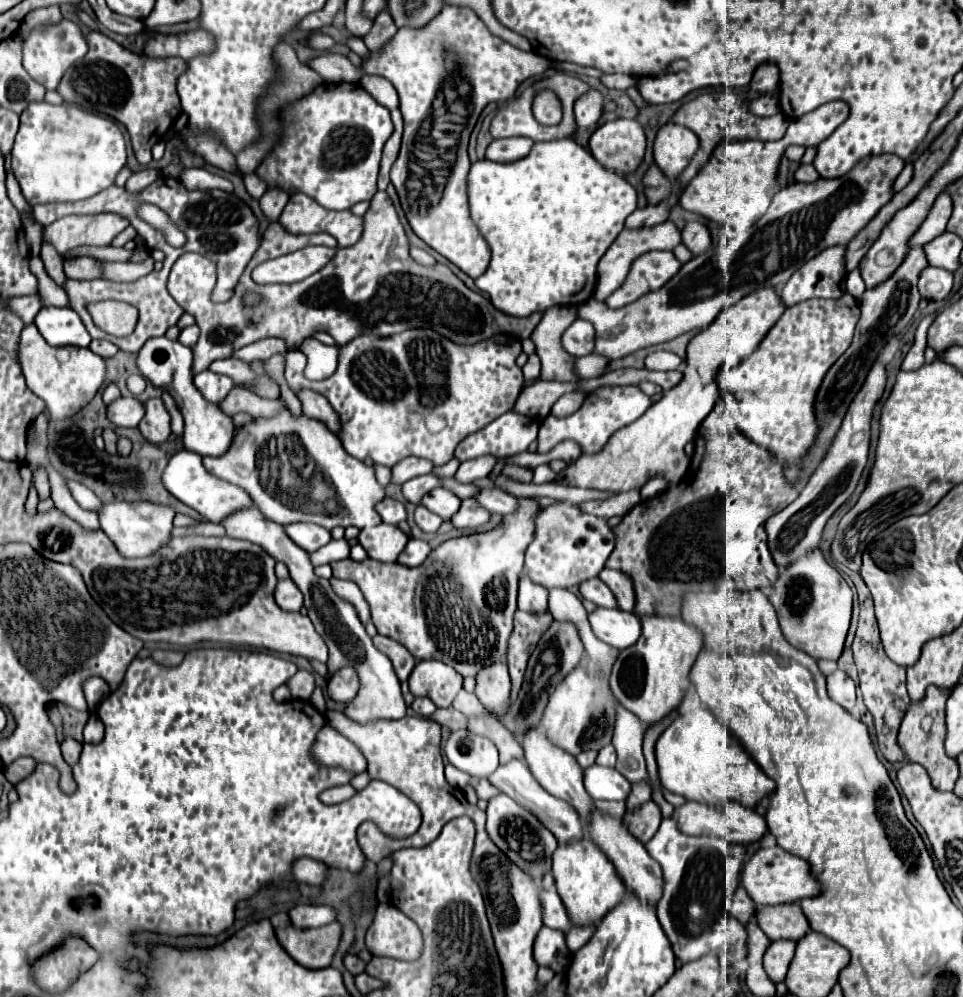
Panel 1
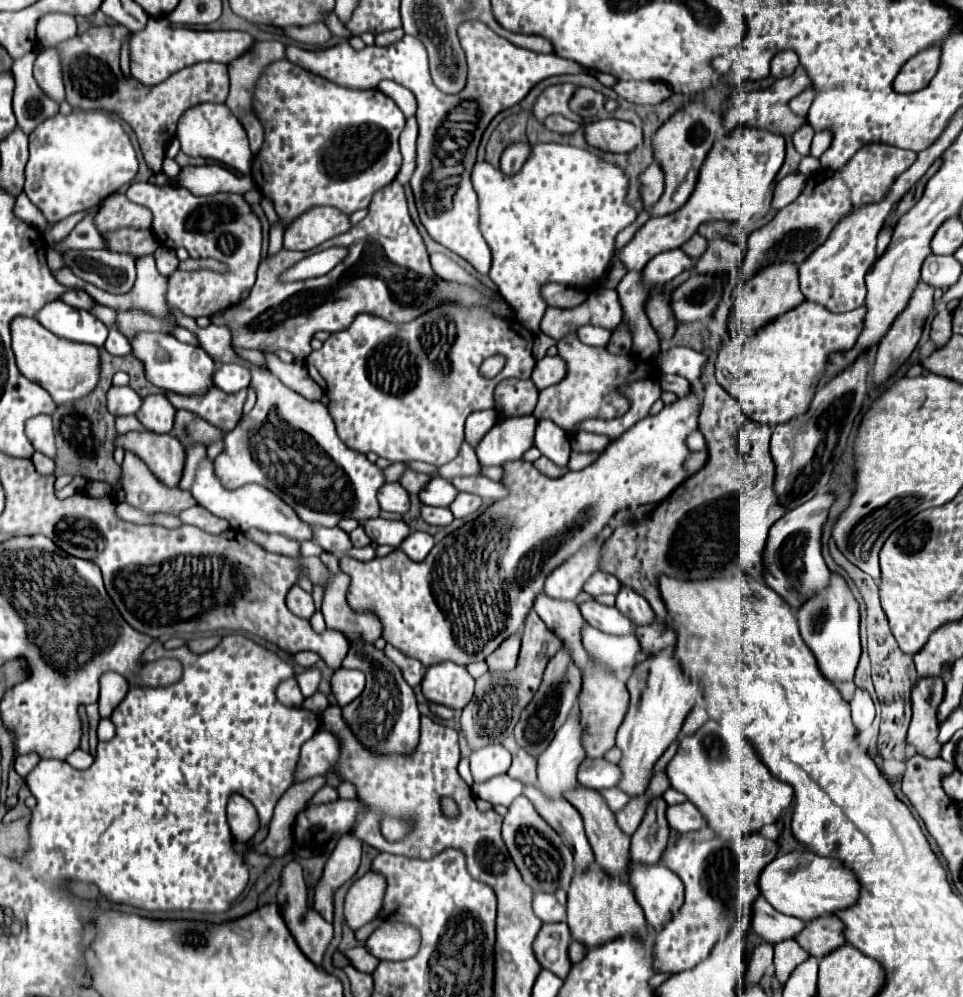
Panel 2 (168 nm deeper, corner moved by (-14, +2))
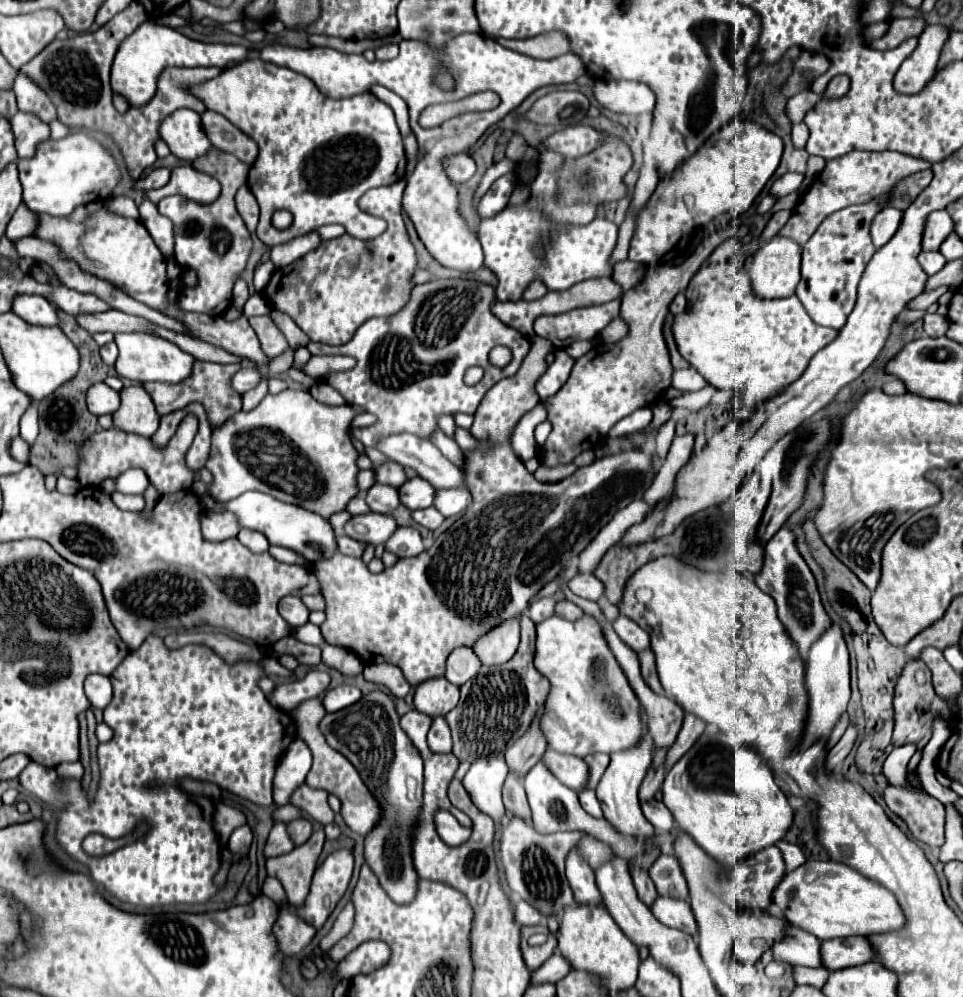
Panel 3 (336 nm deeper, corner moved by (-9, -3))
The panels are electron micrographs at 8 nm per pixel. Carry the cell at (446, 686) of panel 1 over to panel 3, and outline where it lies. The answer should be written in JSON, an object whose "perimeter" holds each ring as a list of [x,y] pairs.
{"perimeter":[[[433,678],[415,688],[413,708],[431,718],[445,716],[459,702],[459,688],[447,682],[447,678]]]}

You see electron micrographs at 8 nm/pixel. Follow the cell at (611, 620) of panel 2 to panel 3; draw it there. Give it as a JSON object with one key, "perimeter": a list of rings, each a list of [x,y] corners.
{"perimeter":[[[561,600],[555,604],[555,614],[565,618],[565,620],[577,620],[579,616],[583,616],[583,610],[569,600]]]}

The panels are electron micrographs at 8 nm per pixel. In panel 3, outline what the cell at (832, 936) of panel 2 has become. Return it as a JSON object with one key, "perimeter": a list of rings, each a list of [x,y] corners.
{"perimeter":[[[835,938],[833,942],[821,944],[823,966],[833,970],[843,970],[851,966],[861,966],[875,960],[875,950],[867,938]]]}

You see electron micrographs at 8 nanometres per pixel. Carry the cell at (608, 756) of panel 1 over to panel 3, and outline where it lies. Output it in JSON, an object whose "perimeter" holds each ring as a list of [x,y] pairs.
{"perimeter":[[[591,754],[591,756],[585,756],[583,760],[585,760],[585,764],[589,766],[589,780],[587,780],[585,788],[595,790],[597,782],[601,780],[603,772],[605,772],[607,766],[609,766],[609,756],[607,756],[607,754]]]}

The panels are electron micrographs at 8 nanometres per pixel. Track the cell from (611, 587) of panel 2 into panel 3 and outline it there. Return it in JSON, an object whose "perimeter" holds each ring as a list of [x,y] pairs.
{"perimeter":[[[577,574],[569,580],[569,588],[573,594],[587,598],[587,600],[599,600],[603,596],[603,584],[593,574]]]}

